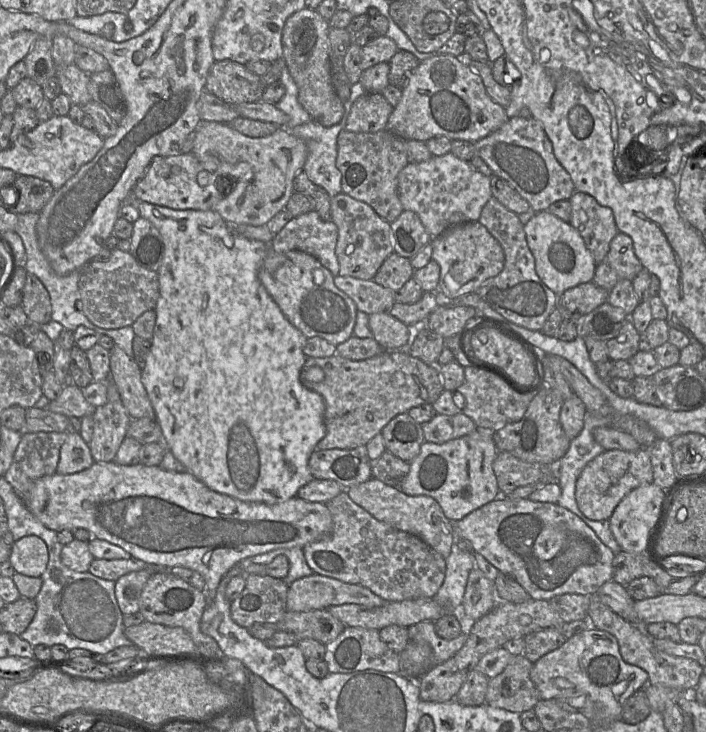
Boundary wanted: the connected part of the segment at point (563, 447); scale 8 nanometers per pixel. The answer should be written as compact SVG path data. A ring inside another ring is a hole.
M550 387L534 394L521 420L508 423L492 431L498 451L509 452L522 461L542 465L556 464L569 449L570 440L560 424L560 410L564 399Z

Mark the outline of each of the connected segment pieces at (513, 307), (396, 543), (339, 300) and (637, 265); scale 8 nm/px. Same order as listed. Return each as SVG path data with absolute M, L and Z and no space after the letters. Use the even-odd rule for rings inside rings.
M493 196L482 209L478 220L499 242L504 251L502 271L483 282L476 290L479 297L508 321L533 331L541 331L549 315L557 308L558 295L549 289L535 271L535 260L528 247L524 225L516 213Z
M346 491L325 504L332 516L332 531L320 540L302 547L305 560L314 573L364 586L386 602L433 598L437 594L446 575L446 559L441 554L419 537L377 520L354 503Z
M270 250L258 271L258 278L287 320L307 338L320 337L337 346L353 335L357 308L355 303L334 284L334 276L314 256L302 251L277 253Z
M621 232L612 239L606 262L619 279L630 281L644 268L635 254L632 239Z

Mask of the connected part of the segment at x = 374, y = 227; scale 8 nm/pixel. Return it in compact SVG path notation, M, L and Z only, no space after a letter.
M341 192L331 197L331 220L338 230L335 254L339 263L339 275L362 280L373 280L385 259L394 252L391 223L382 219L365 202Z

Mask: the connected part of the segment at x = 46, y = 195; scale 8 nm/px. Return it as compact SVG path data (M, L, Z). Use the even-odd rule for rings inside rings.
M18 175L13 186L19 192L19 200L8 211L16 215L39 213L55 192L49 182L32 176Z

